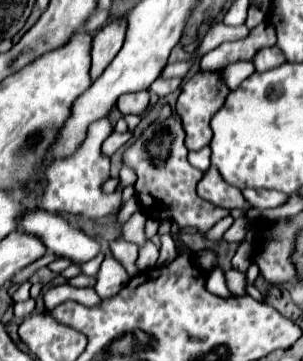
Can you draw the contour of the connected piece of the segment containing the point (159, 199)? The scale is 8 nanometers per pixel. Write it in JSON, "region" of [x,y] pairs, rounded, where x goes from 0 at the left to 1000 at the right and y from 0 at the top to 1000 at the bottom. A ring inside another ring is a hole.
{"region":[[[568,319],[548,335],[508,335],[469,380],[409,424],[409,452],[436,463],[455,485],[449,546],[469,584],[488,601],[521,607],[581,607],[594,629],[647,629],[653,640],[693,640],[733,601],[752,596],[752,579],[713,573],[693,557],[667,557],[647,535],[647,512],[667,496],[667,474],[640,468],[620,452],[620,413],[607,402],[607,357],[587,319]]]}

